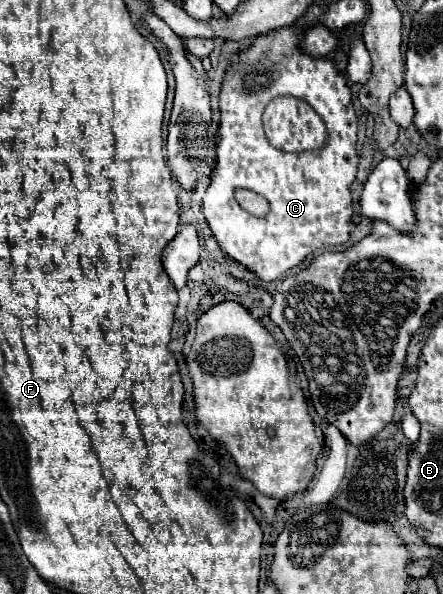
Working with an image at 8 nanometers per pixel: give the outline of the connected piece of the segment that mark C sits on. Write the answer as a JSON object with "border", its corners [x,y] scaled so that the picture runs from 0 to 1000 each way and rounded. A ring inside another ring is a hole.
{"border":[[[641,44],[625,52],[582,62],[567,77],[540,91],[544,101],[508,125],[503,148],[494,158],[499,202],[494,202],[490,279],[458,333],[463,370],[499,421],[526,438],[558,448],[598,475],[634,468],[648,455],[666,451],[716,418],[761,414],[788,404],[792,364],[797,364],[797,337],[788,313],[806,293],[806,253],[801,253],[806,192],[797,185],[792,155],[779,131],[756,118],[747,101],[684,91],[684,84],[675,81],[675,67],[684,64],[684,54],[675,54],[666,44]],[[634,158],[657,158],[684,172],[698,172],[707,185],[729,199],[743,232],[720,253],[643,259],[607,242],[594,222],[589,192],[603,172]],[[530,313],[562,316],[598,330],[612,343],[607,360],[598,367],[576,367],[562,357],[553,357],[526,333]]]}

